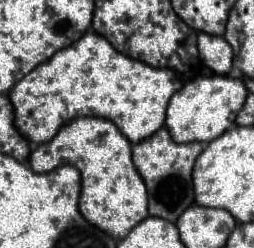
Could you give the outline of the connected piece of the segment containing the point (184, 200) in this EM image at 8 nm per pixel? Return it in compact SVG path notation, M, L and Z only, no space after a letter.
M162 126L158 132L154 132L150 138L138 142L132 148L132 160L142 176L146 188L148 188L148 212L150 216L158 216L170 222L176 222L176 218L194 202L192 192L192 166L198 154L202 152L200 142L190 144L176 144L172 142L168 130Z

